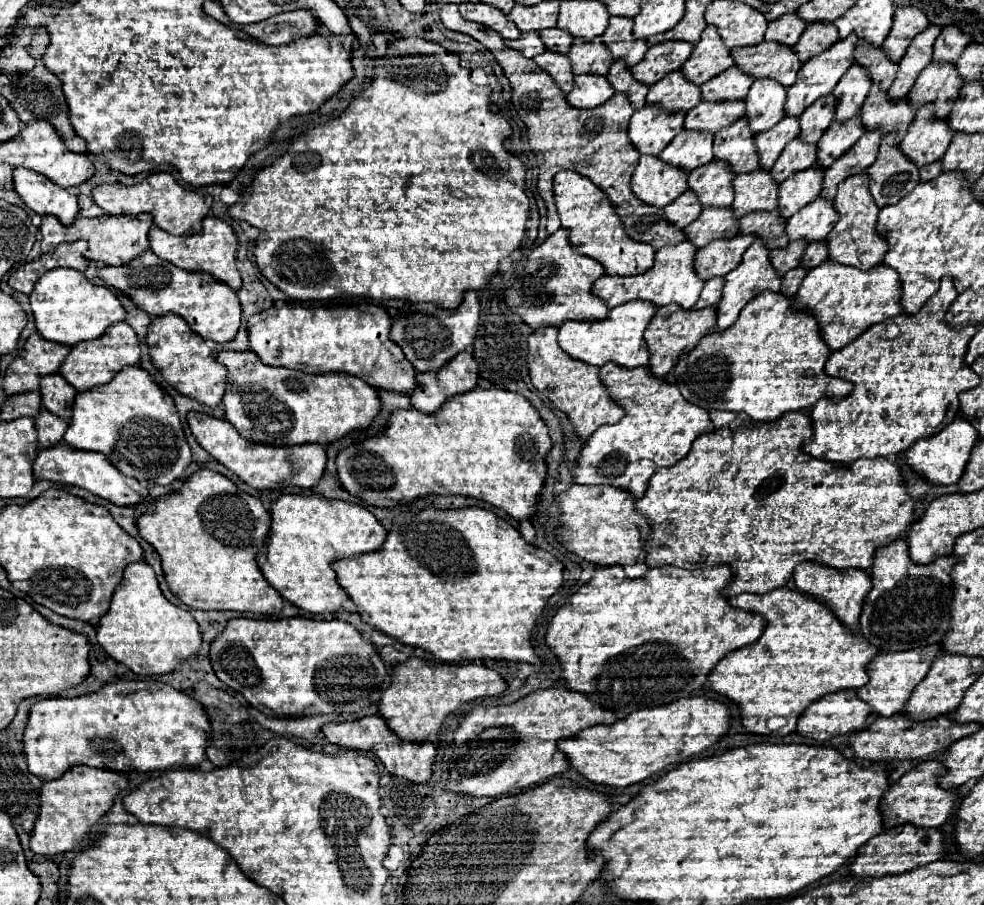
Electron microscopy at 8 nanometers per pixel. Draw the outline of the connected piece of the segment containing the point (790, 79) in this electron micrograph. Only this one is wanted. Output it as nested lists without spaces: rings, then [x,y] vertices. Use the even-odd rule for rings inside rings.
[[[761,41],[751,47],[735,47],[731,55],[735,65],[739,65],[745,73],[751,73],[757,79],[771,77],[787,87],[795,83],[797,71],[803,65],[793,47],[777,41]]]

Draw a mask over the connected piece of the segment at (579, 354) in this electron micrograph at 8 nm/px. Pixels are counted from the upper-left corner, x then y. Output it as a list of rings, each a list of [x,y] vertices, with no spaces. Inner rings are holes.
[[[629,301],[611,309],[607,319],[603,321],[567,321],[559,327],[559,345],[569,357],[585,361],[589,365],[601,367],[607,361],[615,361],[623,363],[623,367],[639,367],[643,363],[649,363],[649,349],[643,333],[657,309],[659,307],[649,301]]]

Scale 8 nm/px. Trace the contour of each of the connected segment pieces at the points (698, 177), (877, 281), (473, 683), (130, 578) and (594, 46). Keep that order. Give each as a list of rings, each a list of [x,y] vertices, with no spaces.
[[[713,159],[689,173],[689,189],[693,189],[703,207],[731,207],[735,173],[725,161]]]
[[[827,259],[807,273],[795,295],[795,307],[807,309],[817,317],[825,343],[829,349],[837,351],[859,337],[867,327],[901,315],[901,295],[903,287],[899,275],[895,275],[895,271],[885,263],[879,263],[869,271],[861,271]]]
[[[411,657],[395,667],[391,685],[381,693],[379,713],[399,739],[421,743],[435,737],[441,723],[449,717],[449,713],[457,711],[459,705],[473,701],[475,697],[496,696],[505,689],[505,679],[489,667],[425,663],[423,659]]]
[[[145,561],[127,565],[123,581],[113,593],[107,615],[99,619],[97,641],[109,657],[127,665],[137,675],[147,677],[175,671],[193,657],[203,643],[197,621],[189,611],[179,609],[165,599],[155,571]]]
[[[595,37],[593,41],[585,41],[585,39],[575,39],[571,51],[569,51],[569,59],[571,59],[571,67],[575,75],[581,73],[607,73],[613,57],[611,51],[607,49],[607,45],[603,45],[601,37]]]

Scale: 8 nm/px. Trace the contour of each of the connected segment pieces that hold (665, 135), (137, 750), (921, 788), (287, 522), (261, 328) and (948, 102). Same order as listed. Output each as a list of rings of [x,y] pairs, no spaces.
[[[657,103],[637,109],[629,121],[629,139],[641,155],[659,155],[683,129],[685,111],[667,111]]]
[[[117,679],[107,683],[95,693],[81,695],[75,699],[43,699],[37,701],[29,711],[29,723],[23,735],[25,757],[29,771],[43,781],[59,779],[69,767],[89,765],[99,769],[111,769],[119,773],[131,773],[131,767],[139,773],[163,771],[169,767],[197,767],[207,761],[207,741],[211,735],[211,723],[205,709],[195,703],[195,699],[171,685],[147,679],[147,681],[127,681]]]
[[[929,759],[917,763],[909,769],[897,783],[889,787],[883,795],[883,819],[885,827],[895,827],[899,823],[913,823],[917,827],[941,827],[959,801],[959,789],[945,789],[939,785],[939,779],[947,775],[947,767],[941,761]]]
[[[281,495],[271,505],[271,529],[267,535],[267,557],[259,557],[257,563],[261,567],[263,577],[293,605],[301,607],[307,613],[337,613],[343,609],[349,595],[337,583],[333,563],[337,559],[349,559],[353,555],[373,553],[381,549],[387,539],[385,527],[369,513],[363,505],[355,505],[339,499],[323,499],[323,497],[301,497],[301,495]]]
[[[367,300],[359,301],[359,305],[331,305],[331,307],[301,307],[301,305],[285,305],[271,307],[263,313],[249,317],[249,343],[257,357],[275,367],[299,369],[303,373],[347,373],[363,379],[367,385],[379,391],[395,391],[401,395],[411,395],[417,387],[417,371],[405,359],[401,347],[391,341],[391,317],[381,305]]]
[[[929,63],[917,77],[915,85],[911,87],[907,99],[915,105],[935,103],[935,117],[947,117],[955,95],[963,87],[963,79],[957,71],[957,65],[951,63]]]

